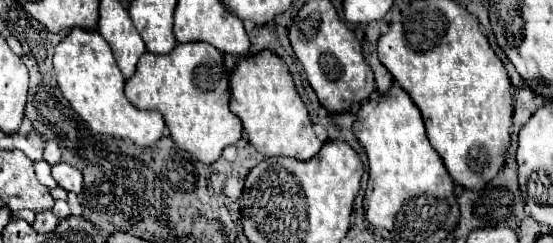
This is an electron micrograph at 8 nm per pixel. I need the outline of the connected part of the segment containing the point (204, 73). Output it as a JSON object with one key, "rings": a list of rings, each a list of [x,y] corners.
{"rings":[[[179,43],[169,55],[143,53],[135,75],[125,85],[125,95],[137,109],[161,111],[175,145],[205,165],[215,163],[225,147],[241,139],[241,121],[229,111],[229,75],[223,67],[223,55],[209,43]]]}

